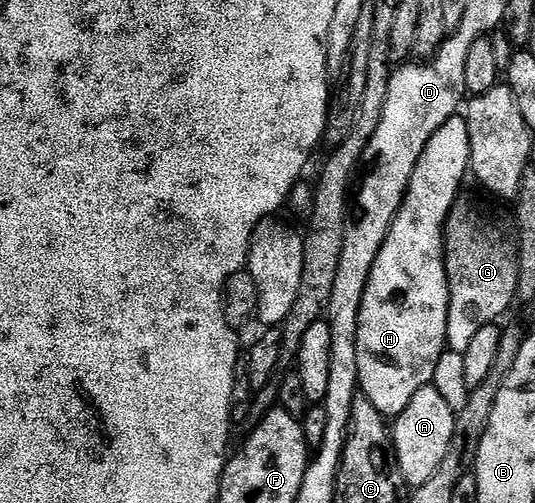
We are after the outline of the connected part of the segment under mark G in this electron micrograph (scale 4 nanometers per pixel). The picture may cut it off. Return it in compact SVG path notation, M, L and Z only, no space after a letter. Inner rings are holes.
M457 203L448 214L446 226L448 271L448 344L454 353L464 353L482 327L499 322L500 316L517 300L519 263L517 246L507 241L482 214Z

